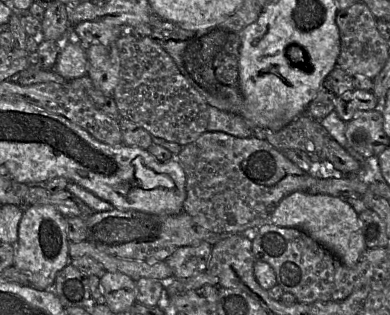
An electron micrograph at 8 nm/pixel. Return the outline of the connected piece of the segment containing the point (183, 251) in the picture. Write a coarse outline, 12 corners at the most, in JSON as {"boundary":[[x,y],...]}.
{"boundary":[[212,245],[177,248],[164,262],[173,278],[206,271]]}

